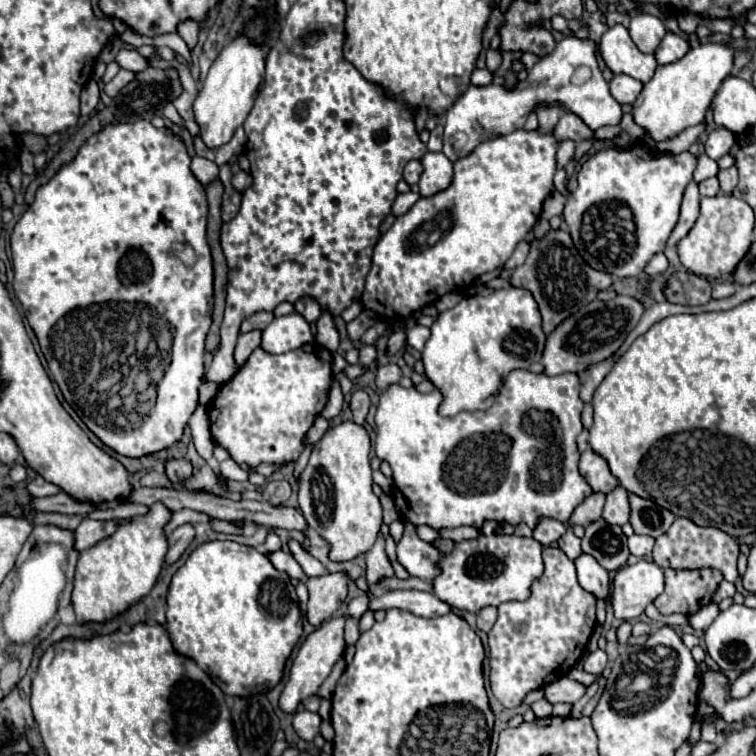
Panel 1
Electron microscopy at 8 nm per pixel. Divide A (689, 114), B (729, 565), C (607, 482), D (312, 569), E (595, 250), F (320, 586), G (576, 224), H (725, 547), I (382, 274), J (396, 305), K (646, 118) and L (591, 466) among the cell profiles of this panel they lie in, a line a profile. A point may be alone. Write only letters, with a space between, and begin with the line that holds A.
A K
B H
C L
D
E G
F
I J

